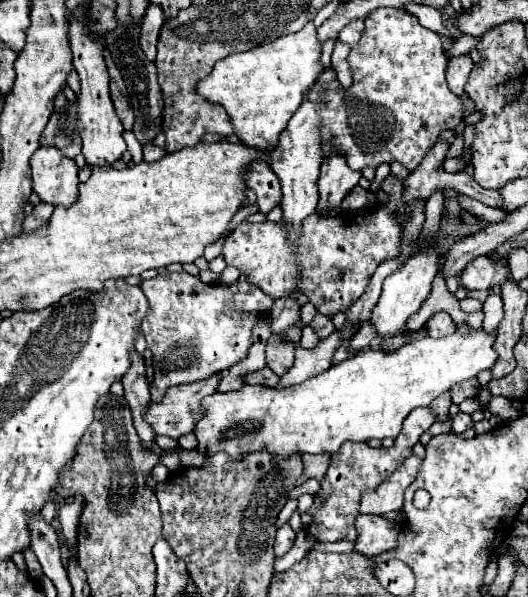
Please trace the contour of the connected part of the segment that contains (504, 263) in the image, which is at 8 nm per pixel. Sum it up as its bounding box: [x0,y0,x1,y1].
[460,256,510,290]

